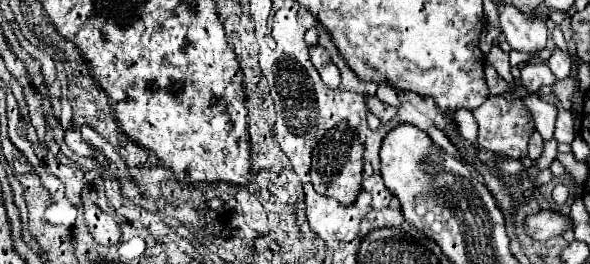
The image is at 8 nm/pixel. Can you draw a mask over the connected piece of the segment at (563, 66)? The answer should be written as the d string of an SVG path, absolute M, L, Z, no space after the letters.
M552 50L552 56L548 60L548 68L554 72L554 76L558 80L566 80L570 76L570 68L572 68L572 60L568 58L566 52L562 50Z

